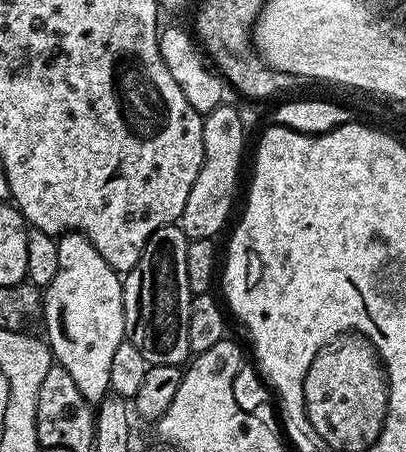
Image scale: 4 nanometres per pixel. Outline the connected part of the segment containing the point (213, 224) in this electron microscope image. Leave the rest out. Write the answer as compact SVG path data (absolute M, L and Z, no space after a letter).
M220 105L217 109L206 112L203 120L203 164L197 173L197 181L193 181L193 189L189 189L189 198L185 201L185 209L177 220L177 226L183 230L185 237L193 239L214 240L215 235L223 231L227 218L231 215L231 206L235 203L235 186L239 183L239 166L243 163L243 123L244 116L235 107Z

